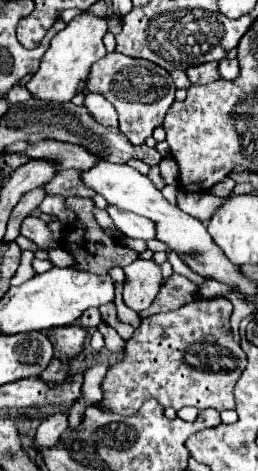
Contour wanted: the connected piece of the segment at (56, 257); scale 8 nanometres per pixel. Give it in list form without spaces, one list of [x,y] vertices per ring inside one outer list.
[[[53,248],[53,250],[47,250],[47,252],[51,256],[53,266],[71,266],[73,264],[73,256],[63,248]]]

